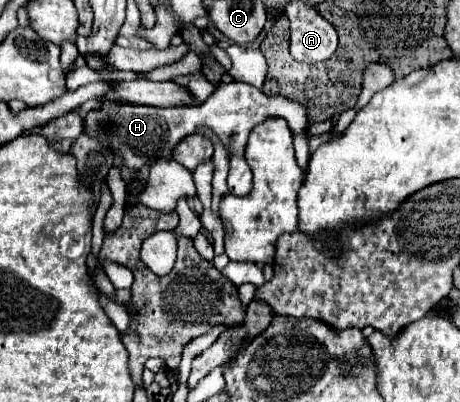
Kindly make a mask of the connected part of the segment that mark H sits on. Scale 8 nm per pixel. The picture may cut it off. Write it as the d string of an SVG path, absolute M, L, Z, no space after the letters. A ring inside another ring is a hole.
M221 83L217 87L217 91L209 97L209 101L205 101L201 107L145 107L145 105L105 101L99 111L93 111L87 115L87 133L97 137L107 147L111 147L115 151L115 155L131 171L139 171L145 163L149 163L149 165L155 163L159 159L159 155L171 157L171 151L177 141L195 133L199 125L207 125L209 129L213 129L217 133L217 137L223 143L231 145L231 169L229 169L229 177L227 177L231 193L247 195L253 189L253 181L251 181L251 171L249 171L249 165L245 163L243 151L245 151L247 137L249 137L251 129L257 123L263 123L267 117L281 117L289 123L299 167L307 169L307 163L309 163L309 135L307 135L309 113L307 113L307 109L301 103L289 101L281 95L265 95L263 91L259 91L257 87L247 85L247 83L227 83L227 85ZM103 119L111 119L115 137L107 135L101 129L99 123Z

